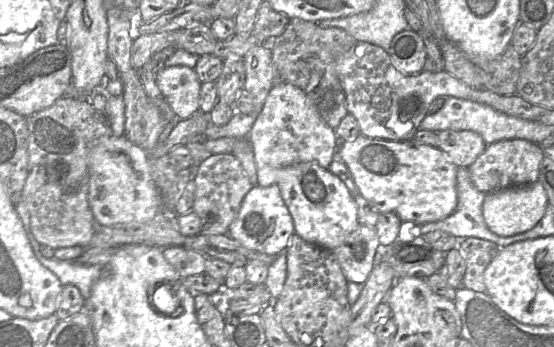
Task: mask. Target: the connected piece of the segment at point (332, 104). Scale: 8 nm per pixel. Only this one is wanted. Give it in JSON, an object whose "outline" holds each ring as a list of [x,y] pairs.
{"outline":[[[290,19],[284,32],[274,39],[272,69],[274,85],[292,84],[312,101],[326,124],[335,129],[349,114],[346,95],[336,72],[337,60],[357,41],[340,28],[322,28],[316,22]]]}

